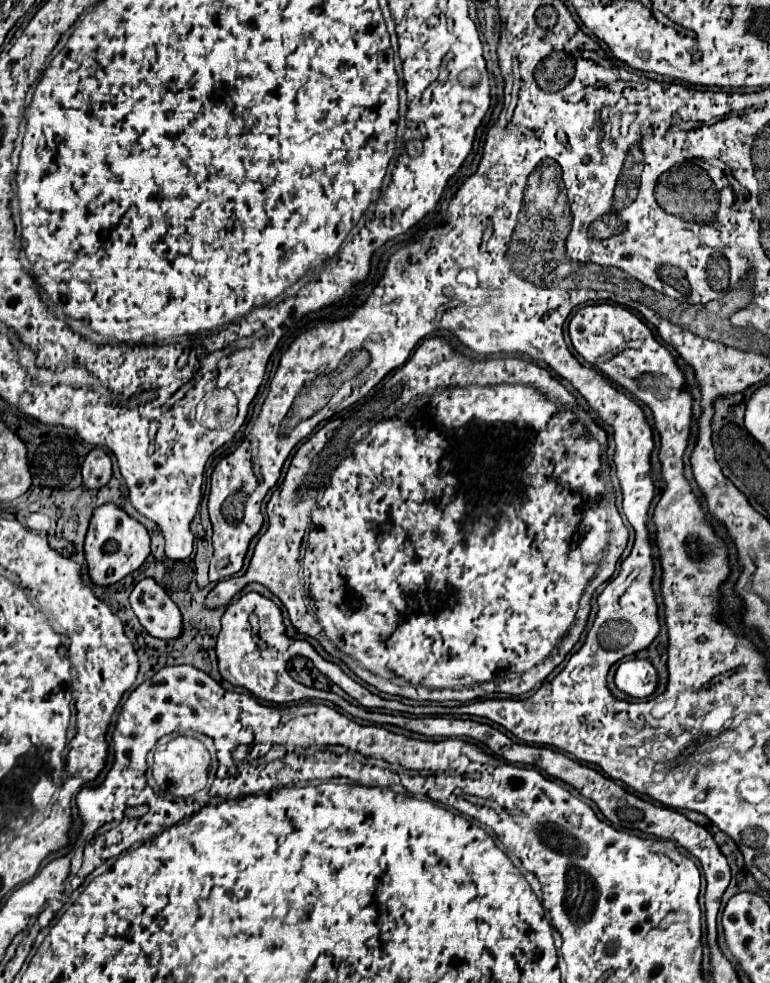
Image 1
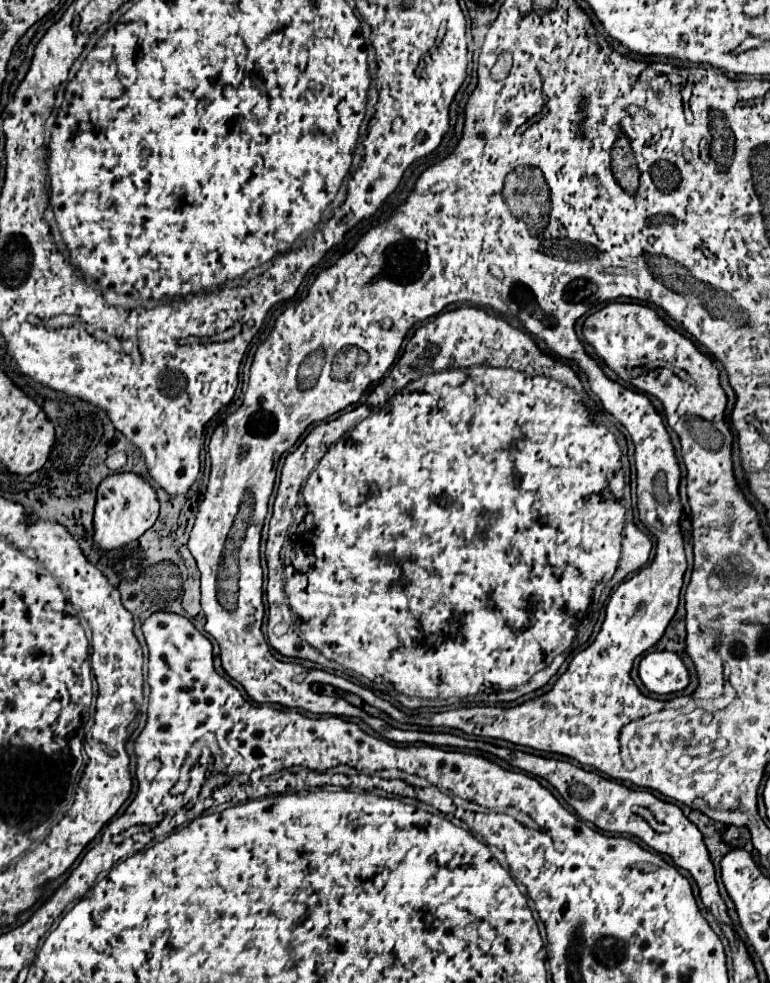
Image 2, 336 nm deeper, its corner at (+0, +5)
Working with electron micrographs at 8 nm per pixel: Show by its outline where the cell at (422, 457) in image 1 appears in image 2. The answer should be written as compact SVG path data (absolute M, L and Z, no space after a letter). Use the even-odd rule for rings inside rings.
M460 307L454 311L440 313L436 319L424 323L422 327L416 329L416 333L412 335L412 339L404 349L404 355L398 359L396 365L390 369L390 373L384 379L378 381L378 385L358 405L358 409L350 413L342 413L338 419L330 419L316 425L306 435L306 439L292 453L288 453L284 461L280 487L274 501L274 513L270 519L268 543L264 551L268 561L266 597L270 605L268 609L270 615L268 615L266 629L268 629L270 645L286 657L310 659L320 663L322 669L332 669L332 671L338 671L342 665L344 669L352 669L370 681L390 683L398 693L404 693L408 697L424 697L424 699L412 699L408 707L426 707L430 705L428 699L468 697L478 693L488 693L488 695L502 693L506 689L524 685L534 673L538 673L544 667L548 669L548 673L556 673L566 659L564 651L572 645L568 649L572 653L574 649L578 649L590 639L588 635L586 639L580 637L580 641L574 641L578 637L578 625L588 617L592 605L598 601L608 581L612 579L612 585L616 587L626 575L642 569L650 557L650 549L652 549L650 539L632 523L632 517L628 517L625 525L626 508L622 497L625 496L625 489L630 487L627 448L620 448L616 443L616 437L608 431L608 427L604 427L602 423L594 423L592 413L586 405L586 393L582 391L582 383L578 375L570 369L570 365L558 359L552 361L550 355L546 355L544 351L540 351L540 347L536 347L530 335L508 325L504 319L496 319L488 315L484 309ZM410 379L416 379L422 383L422 395L424 395L422 399L430 399L426 403L430 403L432 407L424 407L424 403L420 403L420 399L416 399L416 395L408 391ZM282 543L284 543L284 569L280 561Z

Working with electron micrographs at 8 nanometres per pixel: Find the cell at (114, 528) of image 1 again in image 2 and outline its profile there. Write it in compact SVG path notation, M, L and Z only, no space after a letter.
M114 473L108 475L98 485L96 511L94 511L94 535L92 543L96 549L112 551L120 549L132 541L138 541L158 517L158 499L154 489L134 473Z

